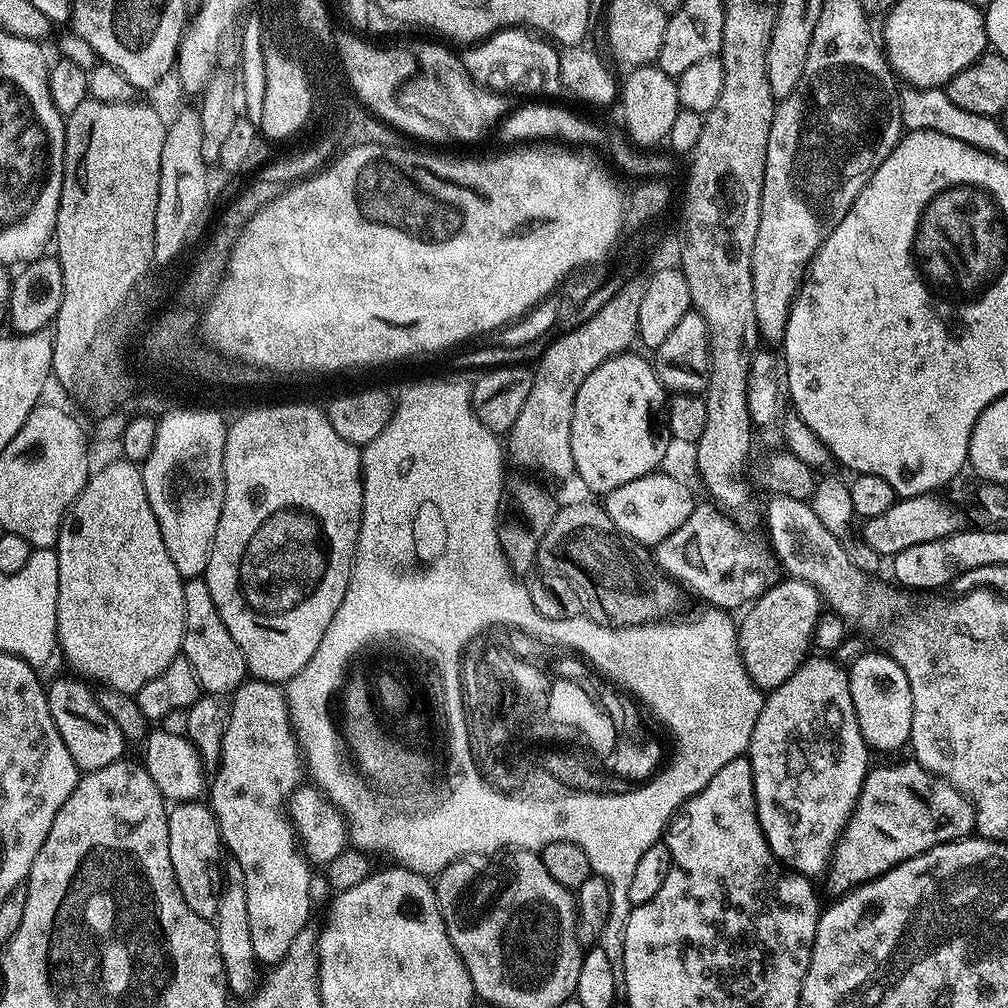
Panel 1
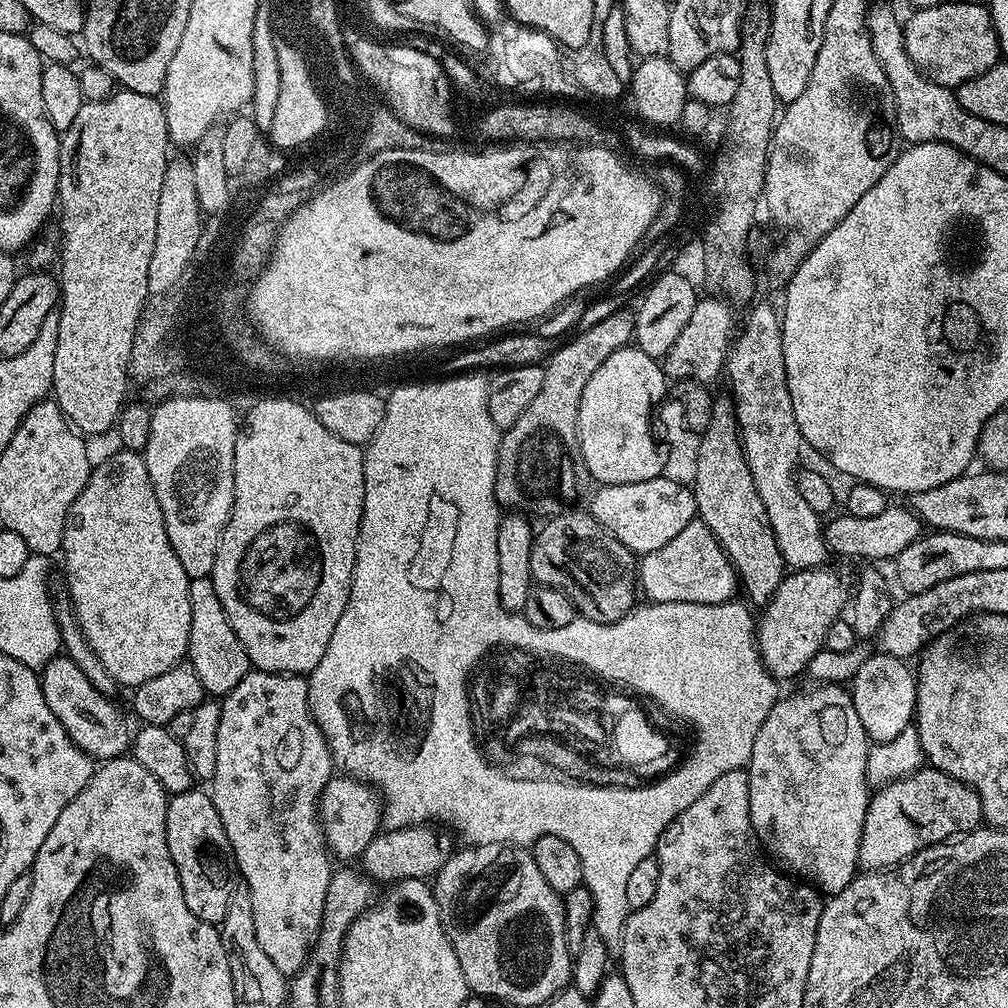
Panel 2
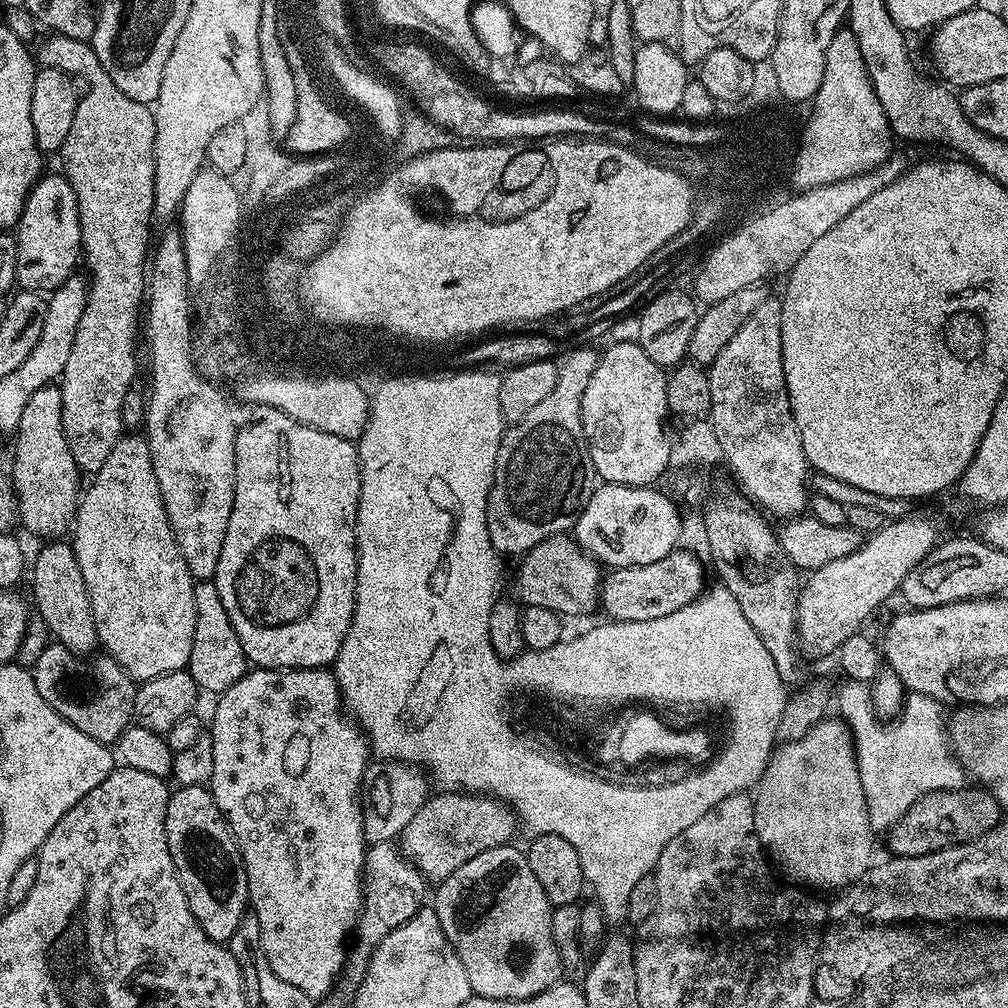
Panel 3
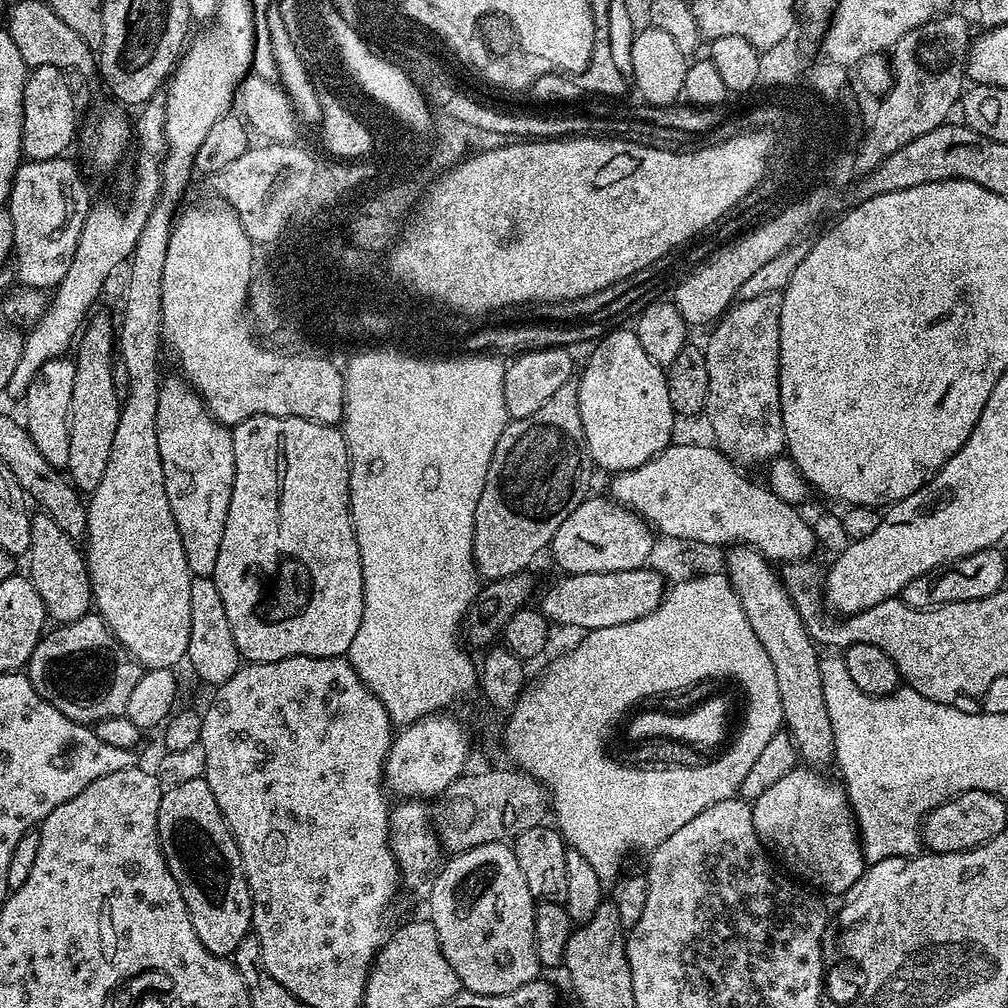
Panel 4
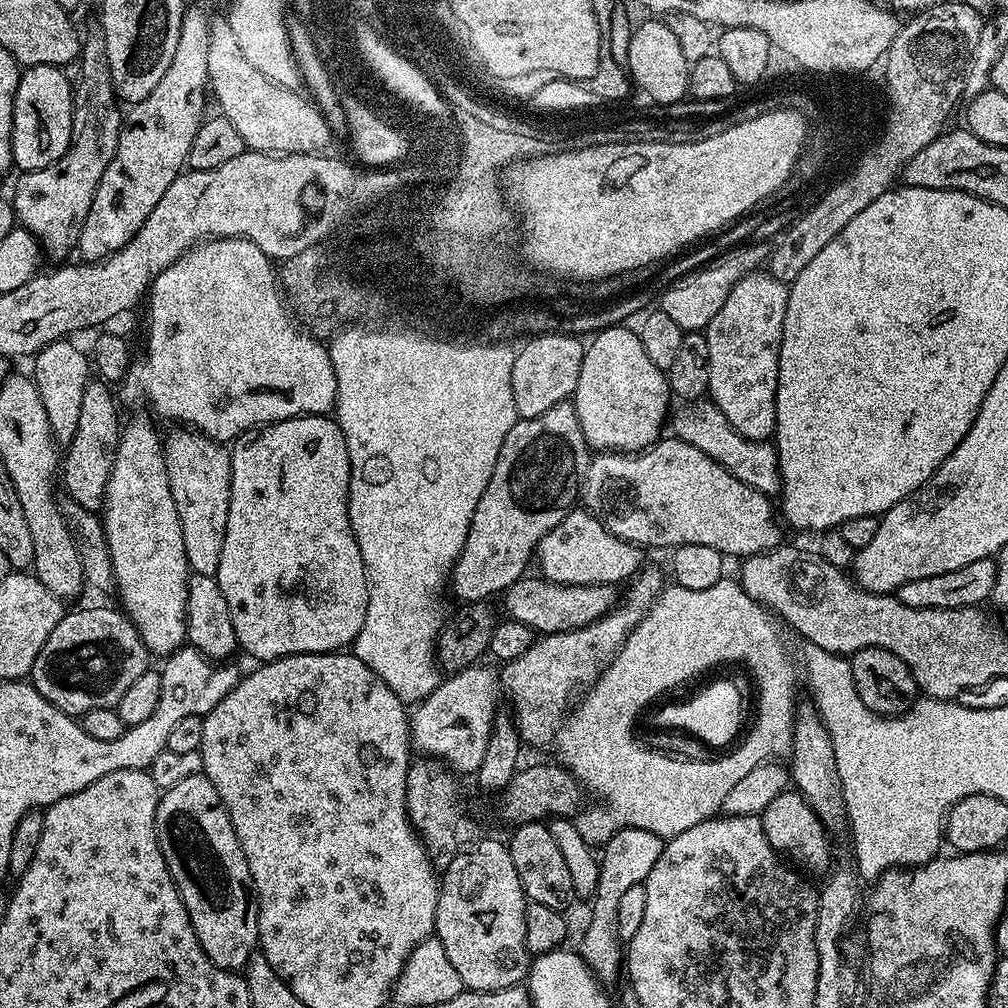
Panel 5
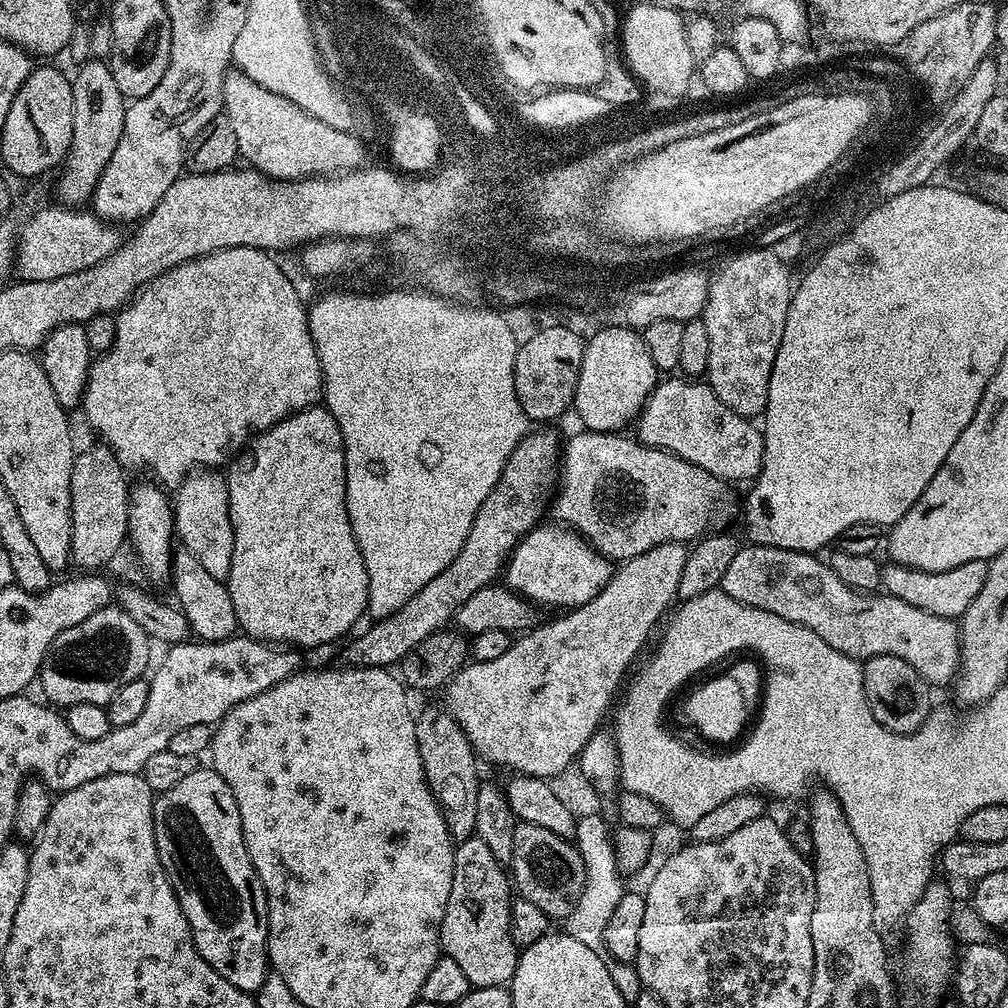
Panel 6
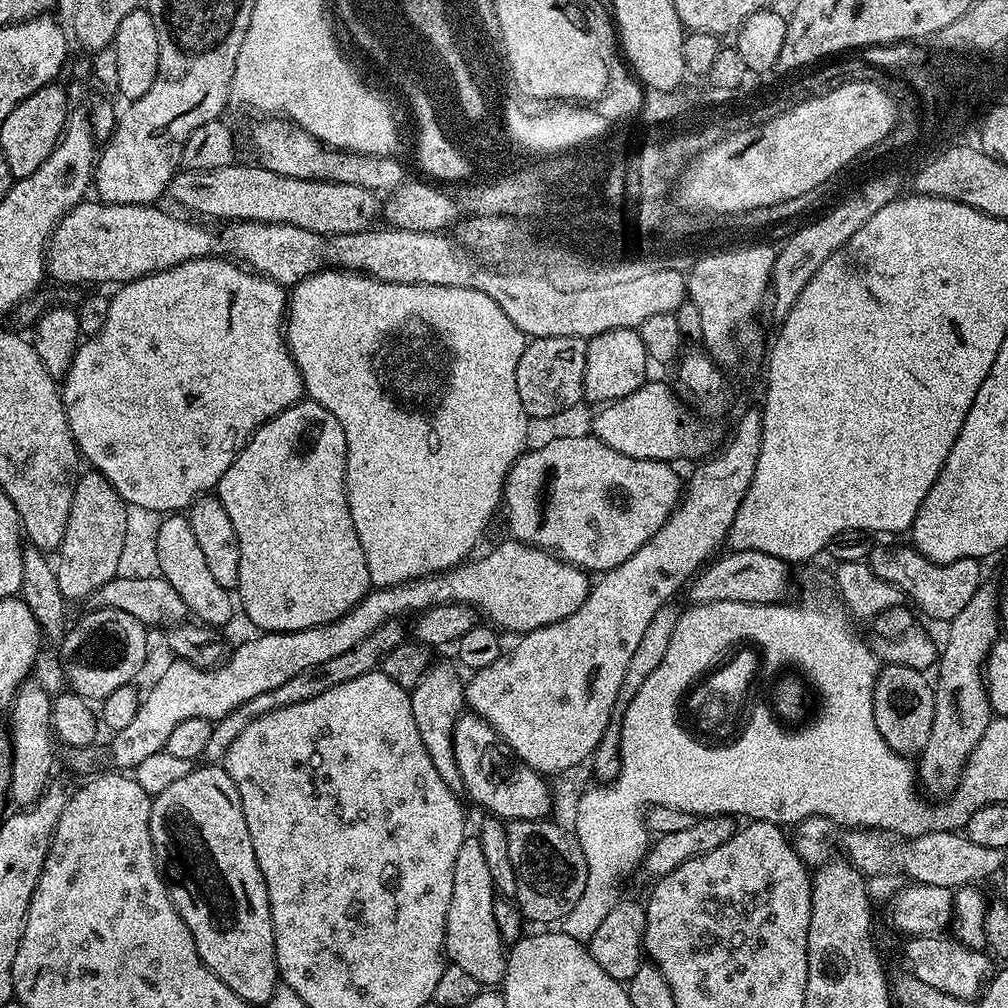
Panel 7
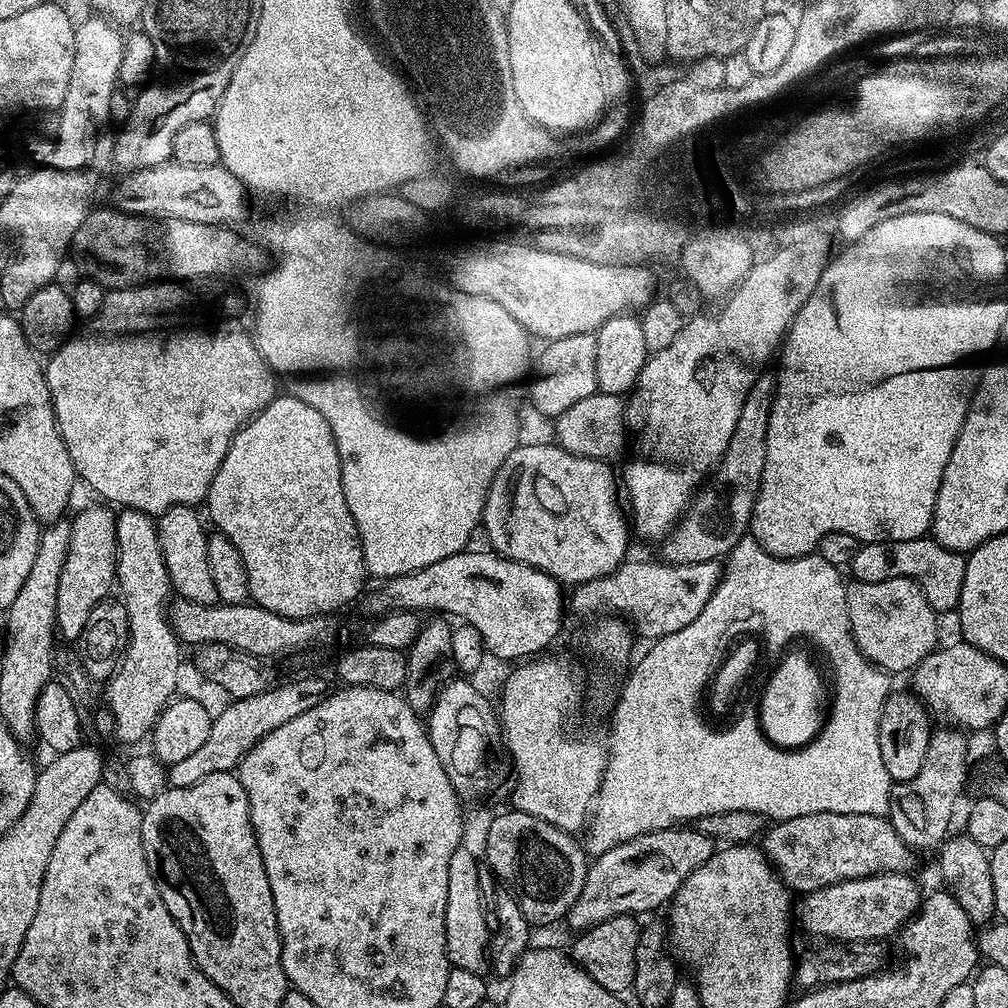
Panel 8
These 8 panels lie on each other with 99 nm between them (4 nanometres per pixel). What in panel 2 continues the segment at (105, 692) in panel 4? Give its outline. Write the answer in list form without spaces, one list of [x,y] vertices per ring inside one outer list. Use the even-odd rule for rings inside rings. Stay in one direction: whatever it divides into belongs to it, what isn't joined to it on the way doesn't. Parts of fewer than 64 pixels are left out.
[[[63,654],[55,656],[42,669],[39,677],[42,694],[46,698],[46,706],[50,706],[51,712],[54,713],[54,718],[58,718],[58,722],[62,722],[62,730],[66,730],[66,734],[70,734],[72,741],[87,756],[92,757],[93,761],[103,762],[105,760],[112,760],[115,756],[125,755],[129,751],[130,728],[128,732],[128,724],[124,721],[124,716],[120,713],[119,706],[115,704],[117,701],[111,696],[100,694],[98,690],[94,690],[94,686],[86,679],[86,674],[82,674],[82,670],[78,670],[78,666],[74,666],[72,660],[69,660]]]

